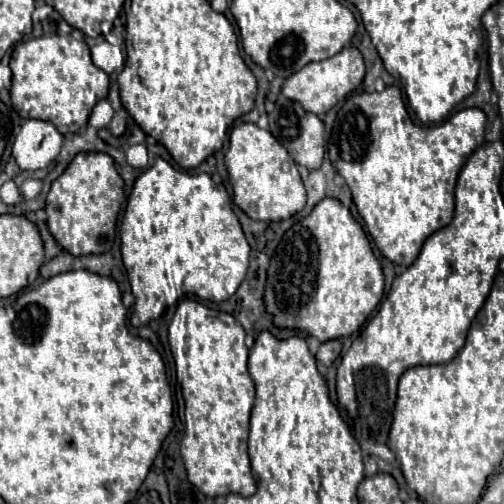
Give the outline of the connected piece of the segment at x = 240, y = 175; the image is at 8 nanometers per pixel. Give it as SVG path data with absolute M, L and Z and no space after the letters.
M244 122L232 128L230 148L226 152L226 168L234 188L234 204L252 220L286 220L300 212L306 204L306 190L296 162L268 130L262 130L256 124Z

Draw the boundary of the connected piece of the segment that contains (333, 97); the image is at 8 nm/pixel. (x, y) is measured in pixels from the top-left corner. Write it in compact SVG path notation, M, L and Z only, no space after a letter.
M346 46L336 56L328 58L328 60L322 60L322 62L310 62L308 66L300 68L298 72L294 72L284 82L282 94L286 98L292 98L292 100L300 102L304 106L304 110L312 110L314 114L324 114L336 102L340 102L350 92L354 92L362 84L364 74L366 74L366 66L364 66L364 58L362 58L360 50L354 48L354 46Z

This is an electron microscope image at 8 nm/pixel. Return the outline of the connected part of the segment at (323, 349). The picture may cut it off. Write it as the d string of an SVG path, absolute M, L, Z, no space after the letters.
M328 340L328 342L322 342L318 352L316 352L316 360L322 364L322 366L332 366L332 362L340 356L340 350L342 350L342 342L340 340Z

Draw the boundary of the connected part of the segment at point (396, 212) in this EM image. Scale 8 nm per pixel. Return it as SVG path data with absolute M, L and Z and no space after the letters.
M398 86L346 98L330 134L328 154L350 186L370 236L388 260L410 266L424 240L450 224L458 172L466 158L484 144L484 128L486 114L480 108L460 110L440 124L418 126L408 116Z

